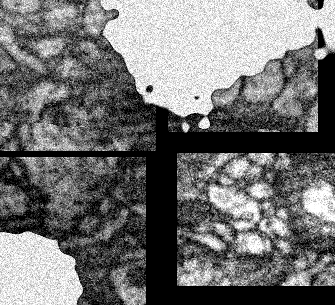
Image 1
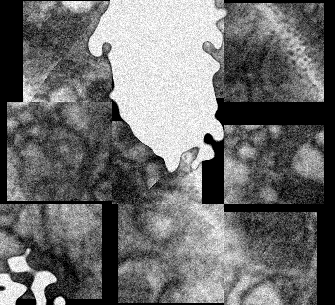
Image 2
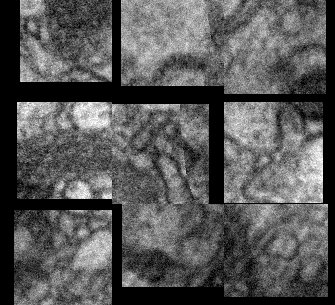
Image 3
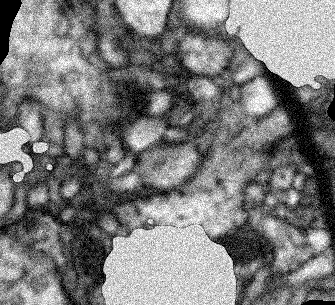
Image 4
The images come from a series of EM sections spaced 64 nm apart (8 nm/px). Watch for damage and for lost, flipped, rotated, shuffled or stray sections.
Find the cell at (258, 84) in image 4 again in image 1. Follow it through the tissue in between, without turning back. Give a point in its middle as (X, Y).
(263, 79)

